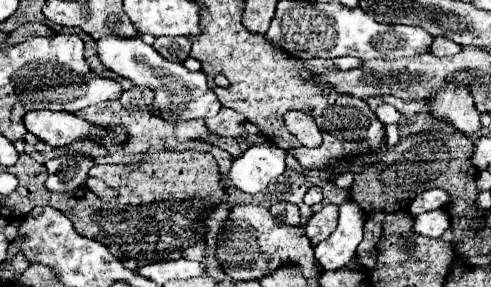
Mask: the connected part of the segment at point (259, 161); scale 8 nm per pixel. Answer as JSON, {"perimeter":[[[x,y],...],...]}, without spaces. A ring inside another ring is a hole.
{"perimeter":[[[272,142],[254,144],[244,152],[244,156],[236,158],[228,170],[230,182],[246,192],[258,194],[264,192],[266,186],[282,176],[284,172],[284,150],[280,150]]]}

